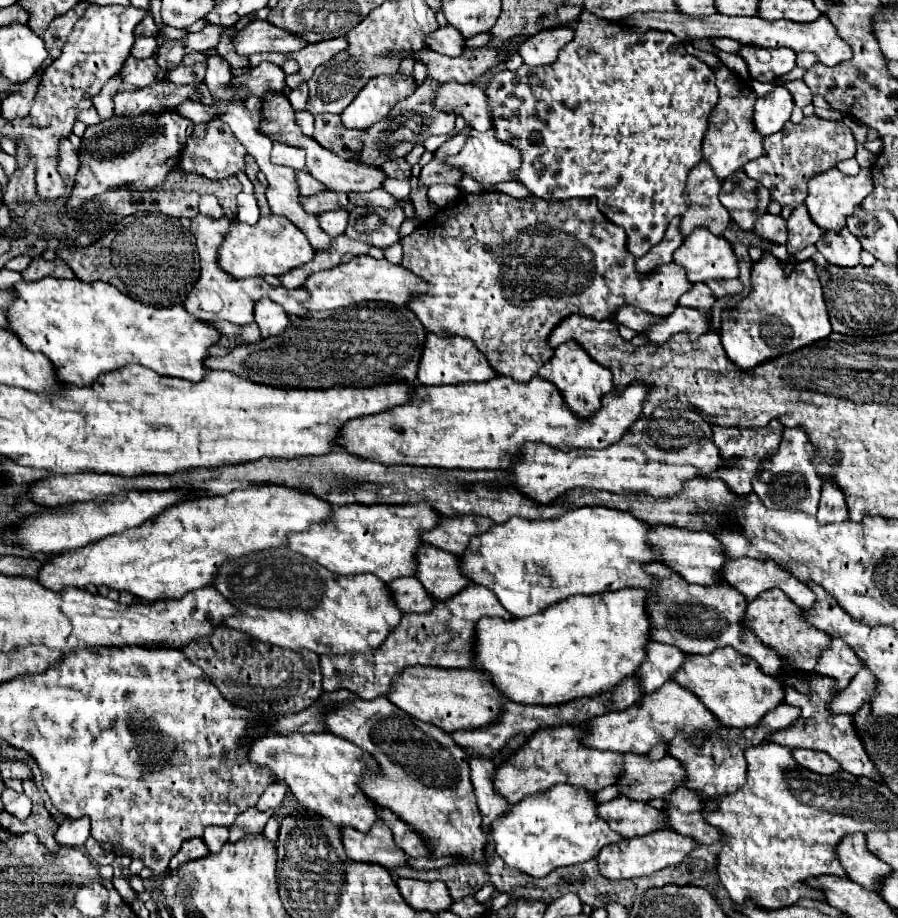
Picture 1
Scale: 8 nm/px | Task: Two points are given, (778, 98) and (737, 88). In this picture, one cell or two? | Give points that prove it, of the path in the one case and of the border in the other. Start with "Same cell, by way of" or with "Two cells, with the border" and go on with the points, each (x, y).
Two cells, with the border (757, 97), (756, 103), (754, 104), (753, 123), (756, 132), (759, 132), (764, 138)

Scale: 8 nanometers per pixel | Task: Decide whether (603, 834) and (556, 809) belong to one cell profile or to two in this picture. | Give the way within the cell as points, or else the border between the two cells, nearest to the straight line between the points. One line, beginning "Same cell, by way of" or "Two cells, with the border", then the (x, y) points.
Same cell, by way of (576, 833)

